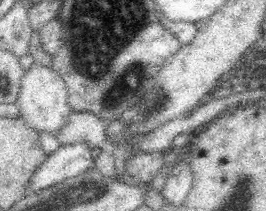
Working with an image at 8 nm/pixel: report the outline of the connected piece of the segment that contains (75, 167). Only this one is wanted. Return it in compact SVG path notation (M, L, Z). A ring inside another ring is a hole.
M71 143L49 154L30 177L27 194L48 189L93 167L95 156L86 143Z

